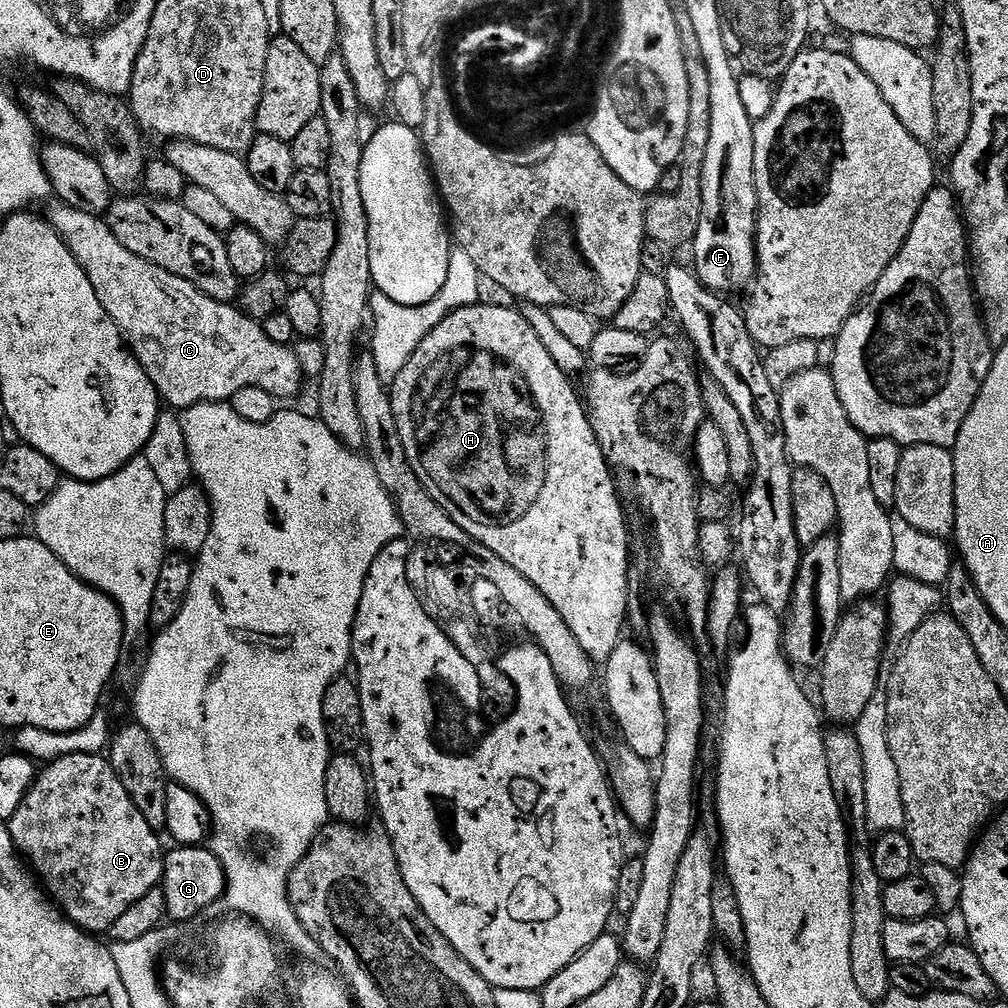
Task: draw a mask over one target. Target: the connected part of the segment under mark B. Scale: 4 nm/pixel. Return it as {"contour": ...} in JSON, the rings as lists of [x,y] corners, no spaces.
{"contour":[[[66,754],[45,763],[7,826],[16,851],[30,865],[44,891],[72,923],[89,934],[107,934],[121,914],[150,890],[161,887],[164,879],[166,852],[160,849],[161,837],[130,802],[126,786],[118,782],[118,774],[103,755]]]}

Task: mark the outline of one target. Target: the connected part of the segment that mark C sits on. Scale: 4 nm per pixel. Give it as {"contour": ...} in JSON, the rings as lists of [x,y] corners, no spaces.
{"contour":[[[56,202],[53,205],[53,208],[46,213],[48,225],[62,238],[64,245],[72,251],[74,258],[78,262],[78,266],[82,266],[86,278],[90,278],[90,286],[94,286],[94,290],[98,294],[98,302],[102,302],[106,314],[110,314],[112,321],[120,327],[125,345],[130,349],[132,355],[136,357],[139,364],[144,367],[146,374],[150,378],[150,382],[154,382],[156,393],[160,395],[161,401],[169,409],[183,410],[195,404],[205,402],[228,402],[231,401],[234,394],[237,394],[238,390],[242,390],[244,387],[261,387],[262,390],[268,391],[269,394],[280,402],[299,394],[300,383],[305,383],[306,377],[304,371],[300,369],[300,363],[298,362],[295,351],[291,347],[279,344],[278,342],[270,342],[270,338],[266,338],[263,327],[257,321],[245,316],[239,307],[218,302],[214,298],[207,296],[205,292],[199,292],[190,282],[186,282],[182,278],[178,278],[174,274],[170,274],[166,270],[162,270],[158,266],[146,262],[146,258],[138,258],[138,254],[126,250],[126,246],[122,246],[122,242],[118,242],[118,238],[114,238],[110,226],[101,217],[91,216],[82,210],[70,207],[68,204]]]}

